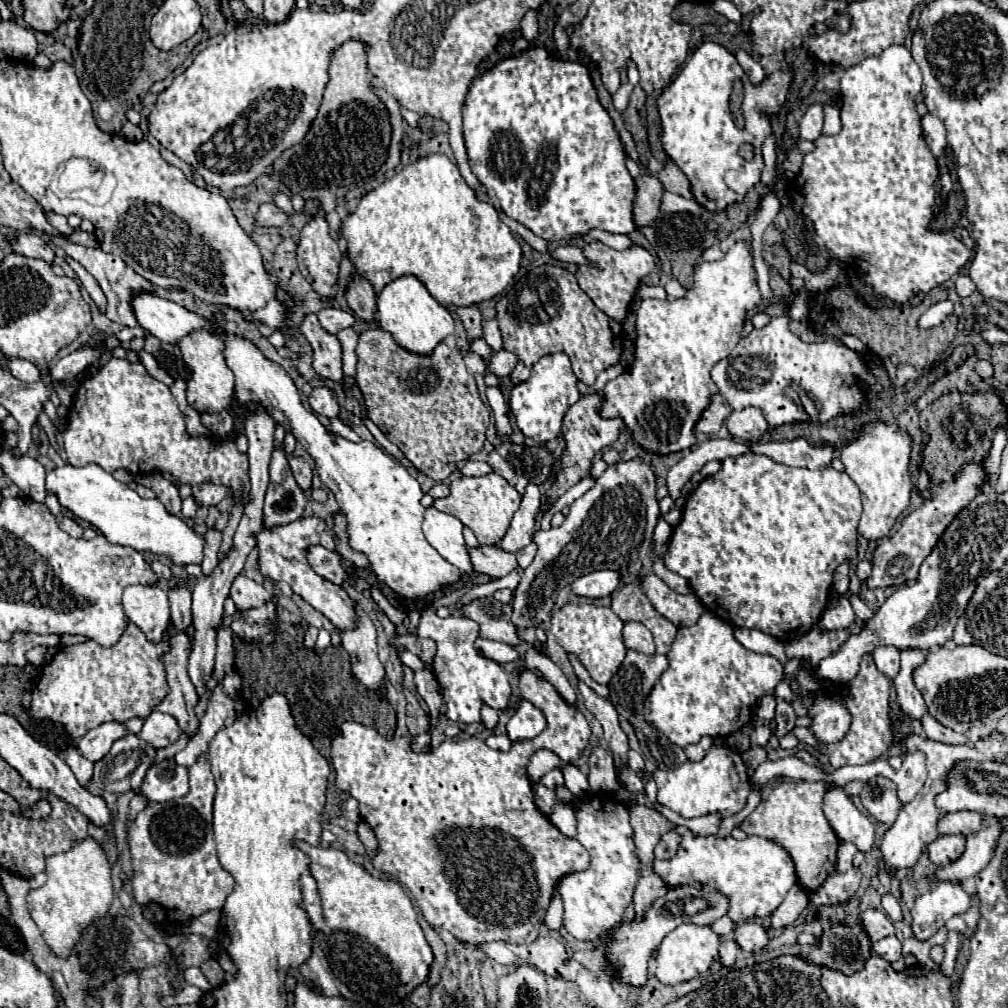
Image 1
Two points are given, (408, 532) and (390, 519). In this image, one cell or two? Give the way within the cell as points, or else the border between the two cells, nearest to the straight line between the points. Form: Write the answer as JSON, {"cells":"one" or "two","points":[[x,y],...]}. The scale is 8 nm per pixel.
{"cells":"one","points":[[399,524]]}

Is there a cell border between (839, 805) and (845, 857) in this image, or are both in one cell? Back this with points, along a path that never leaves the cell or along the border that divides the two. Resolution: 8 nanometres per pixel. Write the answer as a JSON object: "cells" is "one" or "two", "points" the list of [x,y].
{"cells":"two","points":[[840,841],[852,842],[853,844],[855,844],[855,846],[857,846],[859,851]]}

